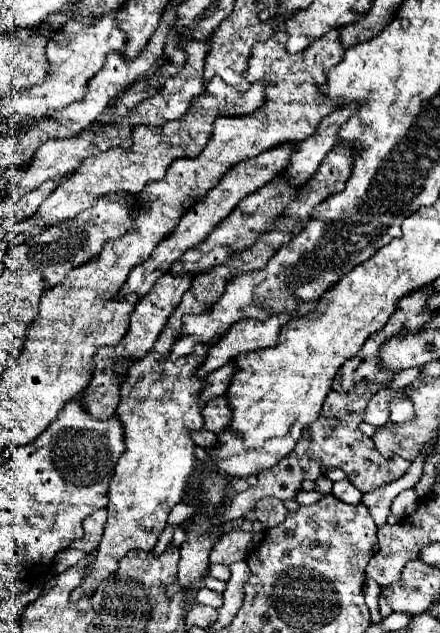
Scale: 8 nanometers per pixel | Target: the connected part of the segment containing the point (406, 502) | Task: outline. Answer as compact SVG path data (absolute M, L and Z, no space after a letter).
M404 490L404 492L400 492L400 494L394 498L394 502L392 502L392 514L396 514L398 518L400 518L402 514L410 516L410 514L416 510L418 500L420 500L420 496L416 494L416 490Z

